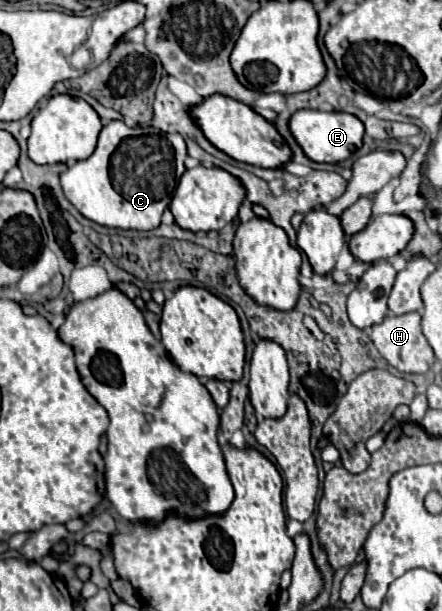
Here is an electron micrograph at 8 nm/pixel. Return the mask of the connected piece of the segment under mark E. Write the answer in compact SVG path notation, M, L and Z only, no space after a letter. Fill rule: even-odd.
M299 110L291 116L289 122L291 134L303 148L303 152L315 162L343 162L363 144L363 122L347 112L321 112L321 110Z

